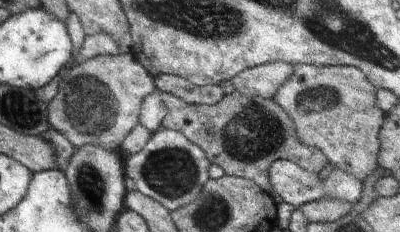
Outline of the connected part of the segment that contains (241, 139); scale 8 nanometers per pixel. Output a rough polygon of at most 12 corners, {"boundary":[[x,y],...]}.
{"boundary":[[233,92],[215,105],[160,95],[164,129],[277,205],[269,167],[327,166],[273,99]]}

